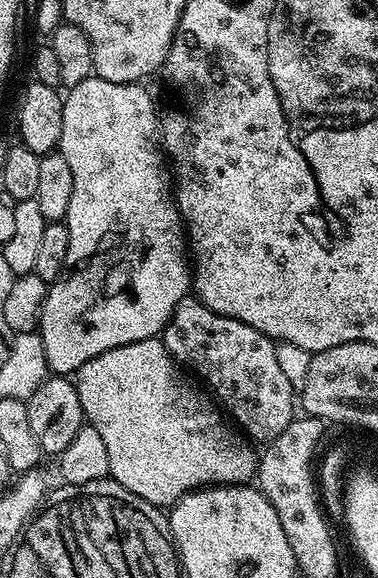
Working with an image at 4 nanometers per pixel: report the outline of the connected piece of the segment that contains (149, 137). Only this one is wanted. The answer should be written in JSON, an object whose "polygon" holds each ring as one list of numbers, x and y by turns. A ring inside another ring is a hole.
{"polygon":[[95,74,78,82,78,86,67,89,62,110,62,138,59,151,70,162,70,170,74,174,74,194,70,194,70,210,66,223,70,230,70,250,66,250,66,262,57,280,48,285,46,302,42,306,38,335,42,338,42,346,46,350,48,371,52,374,75,374,90,358,98,358,98,354,106,354,106,350,114,350,118,346,130,346,130,342,157,339,163,333,169,318,177,306,189,295,194,276,190,271,190,248,186,243,186,225,176,207,174,199,174,180,166,163,166,153,158,135,158,112,150,93,144,89,143,83,119,84,106,82]]}

